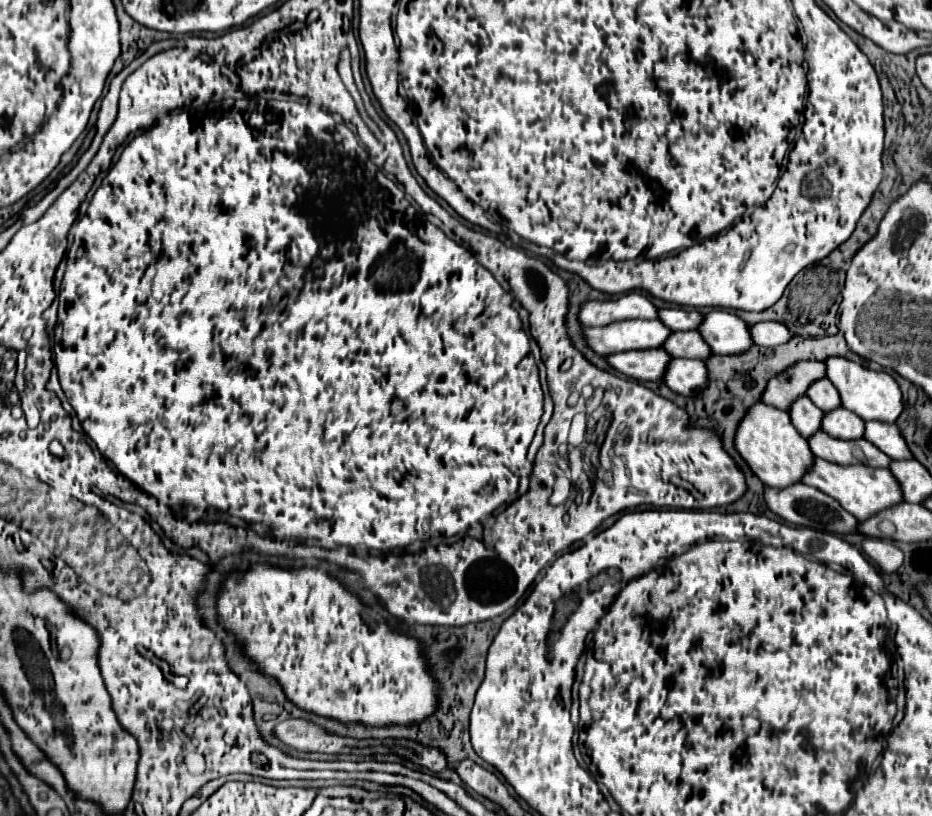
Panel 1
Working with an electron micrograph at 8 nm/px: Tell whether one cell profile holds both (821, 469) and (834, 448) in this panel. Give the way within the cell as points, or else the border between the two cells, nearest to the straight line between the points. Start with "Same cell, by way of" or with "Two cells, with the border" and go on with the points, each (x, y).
Two cells, with the border (815, 457), (820, 457), (824, 460), (828, 460), (828, 462), (835, 462), (836, 464), (841, 465), (862, 463), (873, 467), (888, 468)

